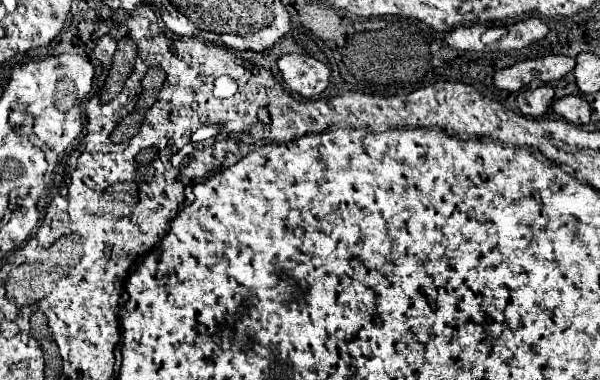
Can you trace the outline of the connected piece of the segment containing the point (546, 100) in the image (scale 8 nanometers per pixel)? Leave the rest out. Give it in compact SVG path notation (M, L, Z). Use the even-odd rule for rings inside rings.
M544 85L544 87L538 87L534 91L520 93L518 95L518 107L524 115L544 117L552 105L552 97L554 97L554 89Z

